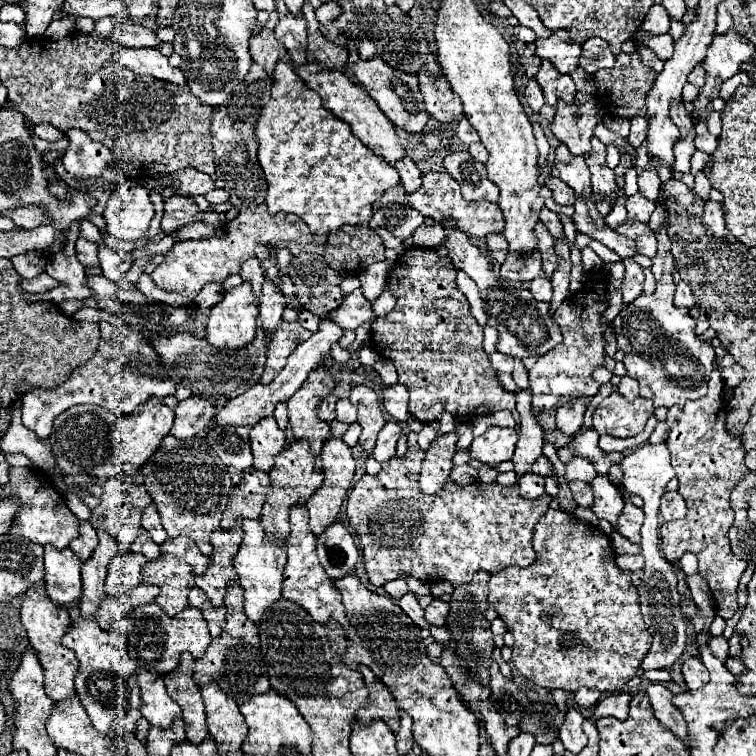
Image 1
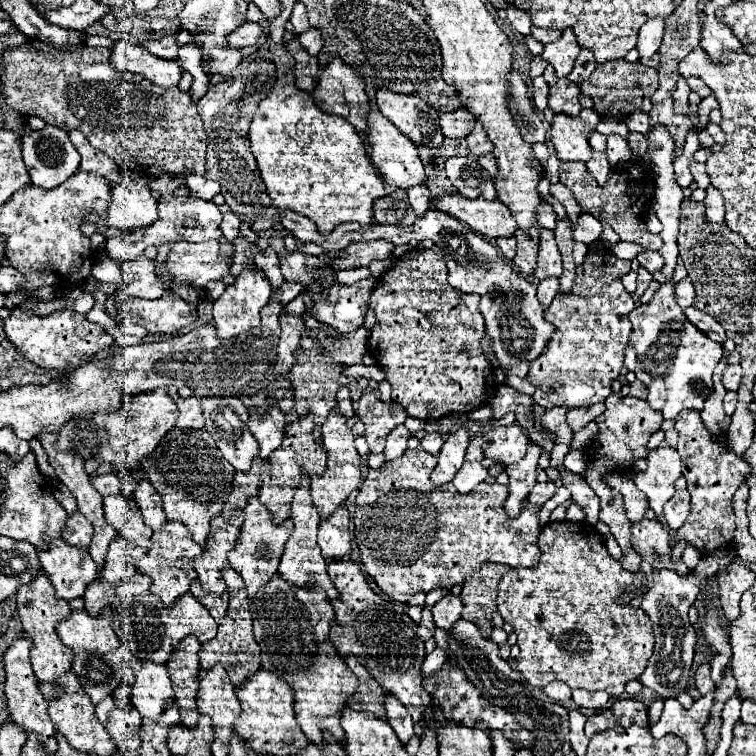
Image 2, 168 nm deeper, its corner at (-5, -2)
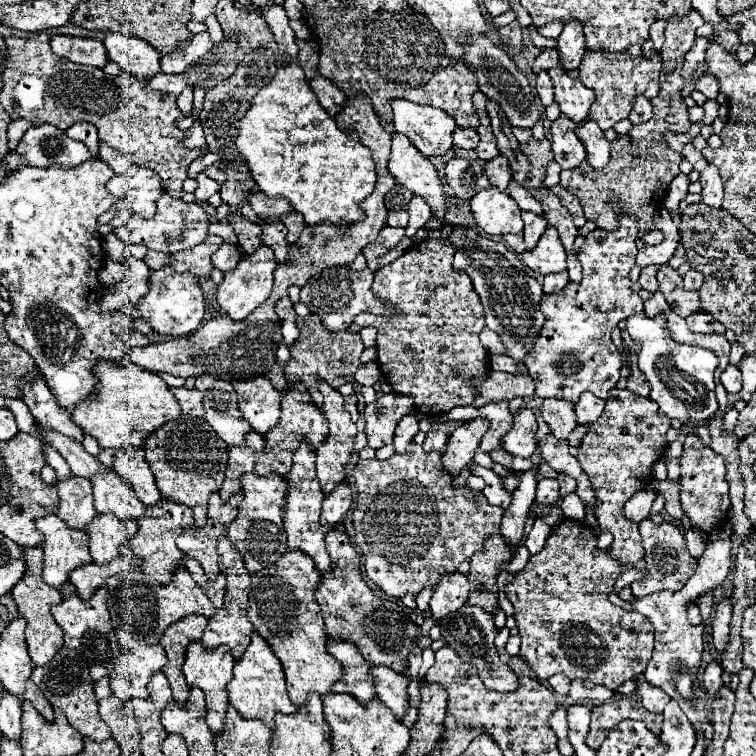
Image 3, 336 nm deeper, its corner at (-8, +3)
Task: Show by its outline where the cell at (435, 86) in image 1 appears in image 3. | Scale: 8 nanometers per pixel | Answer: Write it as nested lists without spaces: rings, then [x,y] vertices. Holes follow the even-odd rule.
[[[456,126],[456,130],[454,130],[454,144],[460,146],[460,148],[476,148],[478,132],[472,130],[472,128]]]

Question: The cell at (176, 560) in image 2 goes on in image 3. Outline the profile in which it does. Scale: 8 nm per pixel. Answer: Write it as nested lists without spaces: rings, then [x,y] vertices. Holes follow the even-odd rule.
[[[160,498],[160,502],[156,506],[146,508],[144,518],[138,522],[138,532],[136,532],[134,540],[130,542],[130,548],[142,560],[144,572],[162,586],[166,586],[172,580],[172,576],[176,574],[176,570],[182,566],[182,562],[186,558],[186,554],[182,550],[178,550],[178,546],[176,546],[176,536],[186,528],[194,528],[192,510],[184,504],[170,502],[164,498]]]

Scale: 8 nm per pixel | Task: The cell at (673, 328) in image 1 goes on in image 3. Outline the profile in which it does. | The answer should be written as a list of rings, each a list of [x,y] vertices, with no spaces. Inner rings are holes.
[[[664,312],[650,318],[646,314],[636,314],[626,320],[626,332],[642,346],[638,356],[638,368],[650,382],[650,398],[658,402],[660,412],[668,418],[678,420],[710,420],[716,410],[716,384],[714,370],[718,368],[718,356],[712,350],[680,344],[670,336]]]

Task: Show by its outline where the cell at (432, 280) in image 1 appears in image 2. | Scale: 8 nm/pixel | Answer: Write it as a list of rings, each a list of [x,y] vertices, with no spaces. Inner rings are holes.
[[[435,245],[431,249],[415,247],[415,249],[409,249],[405,255],[401,255],[397,259],[397,265],[393,269],[389,269],[379,279],[379,285],[375,287],[375,291],[371,295],[371,305],[369,307],[375,311],[375,317],[377,317],[377,323],[373,325],[371,337],[369,337],[369,353],[375,357],[377,365],[383,367],[385,373],[387,373],[387,381],[391,383],[391,399],[395,403],[403,405],[409,417],[423,419],[423,421],[439,421],[439,419],[443,419],[447,415],[453,415],[453,413],[469,413],[469,411],[481,407],[489,399],[489,395],[493,393],[493,387],[495,387],[495,381],[493,381],[493,367],[485,359],[483,349],[481,349],[481,339],[485,335],[485,325],[483,325],[483,317],[479,313],[479,297],[477,295],[465,295],[465,293],[449,287],[445,261],[443,261],[443,253],[441,253],[439,247],[435,247]]]

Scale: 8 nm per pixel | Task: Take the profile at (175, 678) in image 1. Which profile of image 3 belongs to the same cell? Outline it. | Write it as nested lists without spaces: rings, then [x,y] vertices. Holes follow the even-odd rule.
[[[188,616],[188,618],[180,620],[180,624],[172,624],[172,628],[168,628],[168,632],[164,632],[164,636],[160,640],[160,644],[164,646],[166,656],[168,656],[168,664],[164,666],[164,674],[170,682],[176,704],[188,704],[190,688],[184,680],[182,664],[186,658],[186,648],[192,642],[202,640],[202,632],[206,628],[206,622],[208,620],[204,620],[204,616]]]

